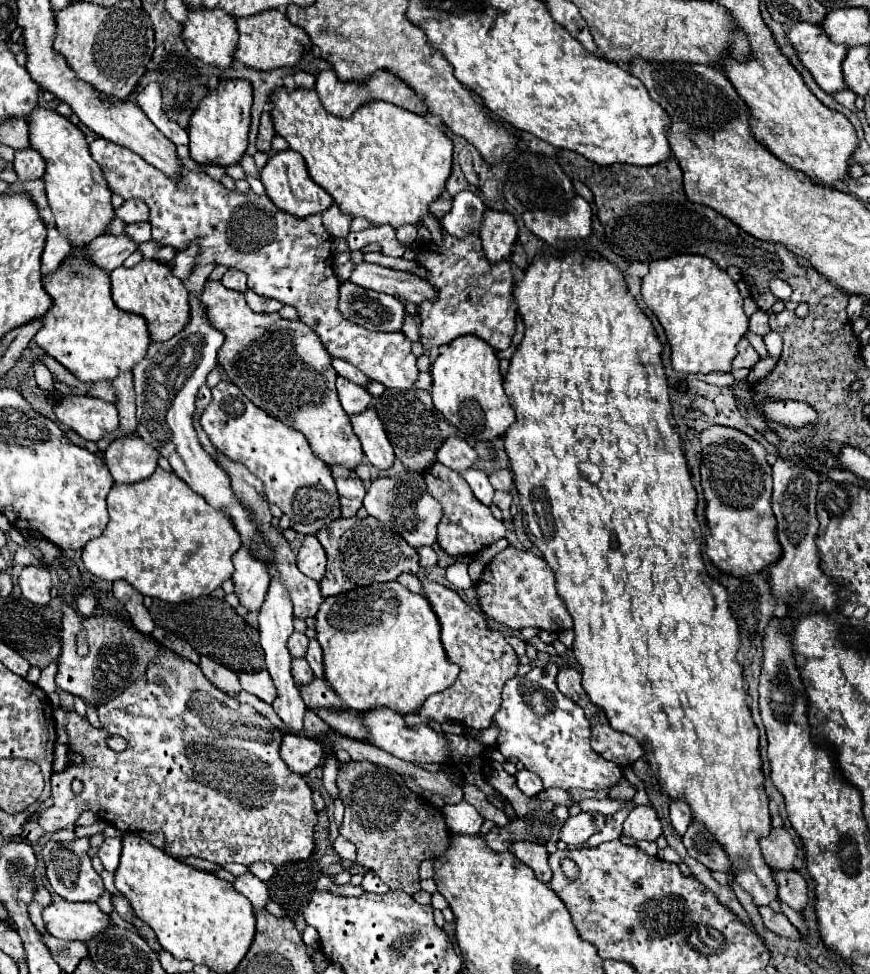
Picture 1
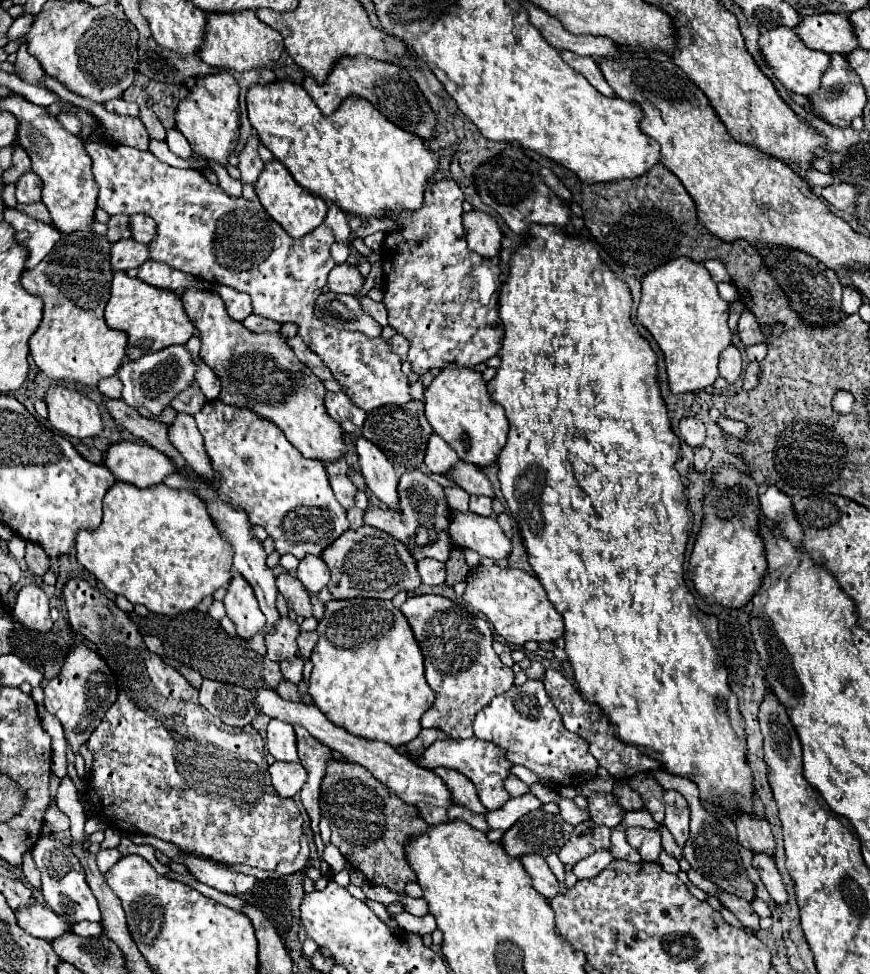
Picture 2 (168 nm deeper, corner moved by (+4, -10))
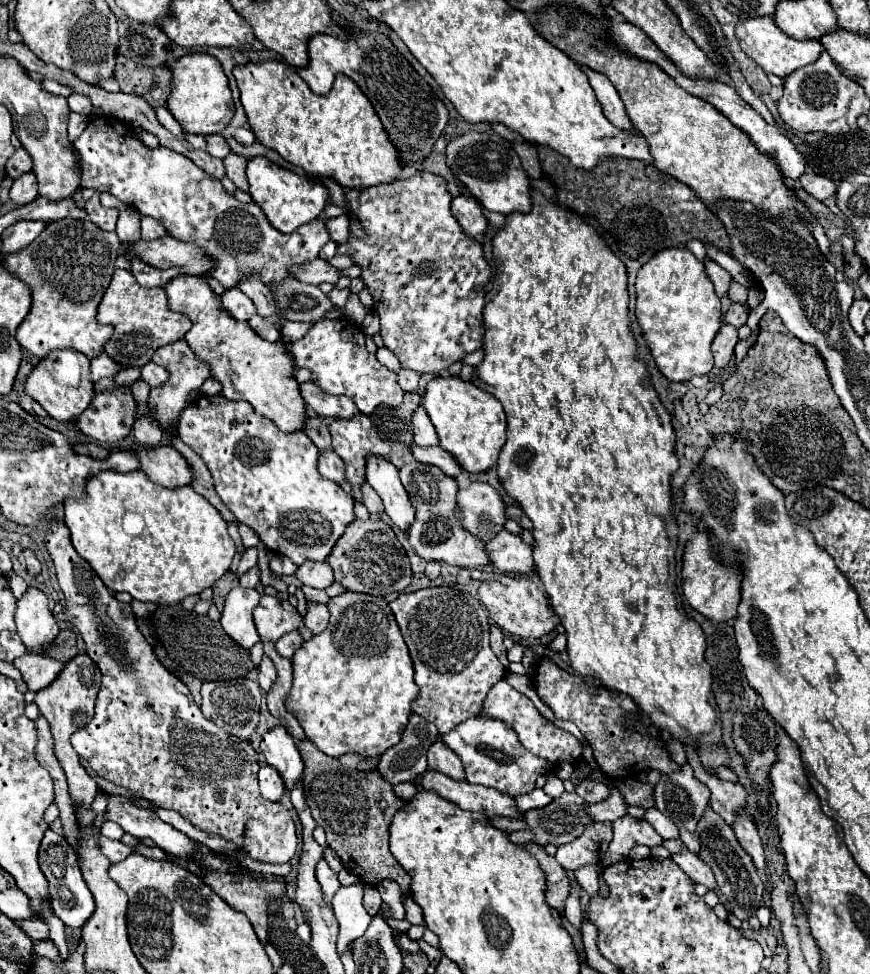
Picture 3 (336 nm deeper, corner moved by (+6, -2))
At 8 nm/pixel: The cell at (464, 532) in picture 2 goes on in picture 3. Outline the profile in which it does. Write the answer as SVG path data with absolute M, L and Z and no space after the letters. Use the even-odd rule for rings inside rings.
M506 529L504 533L498 533L496 539L488 541L486 549L498 573L530 575L534 571L532 547L526 545L518 535L508 533Z

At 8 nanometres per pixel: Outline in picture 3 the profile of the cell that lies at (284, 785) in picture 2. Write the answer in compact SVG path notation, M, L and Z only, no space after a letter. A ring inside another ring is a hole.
M270 765L258 771L258 781L260 781L260 793L264 799L278 801L284 795L284 785L280 785L280 773L276 773L276 769L272 769Z

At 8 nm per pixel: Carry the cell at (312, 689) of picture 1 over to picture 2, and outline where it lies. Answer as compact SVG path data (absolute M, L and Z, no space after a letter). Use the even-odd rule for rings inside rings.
M282 681L282 683L276 687L276 691L278 691L278 695L280 695L282 699L286 699L286 701L298 701L298 703L302 703L302 695L300 695L300 691L298 691L298 685L294 685L294 683L290 683L290 681Z

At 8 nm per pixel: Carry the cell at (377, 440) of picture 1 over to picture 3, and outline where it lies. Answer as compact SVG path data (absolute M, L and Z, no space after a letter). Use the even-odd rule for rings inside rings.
M368 457L368 461L366 461L366 481L384 501L386 513L392 519L392 523L400 531L408 531L414 523L414 513L416 511L410 503L410 497L408 497L404 485L400 483L398 469L388 459Z

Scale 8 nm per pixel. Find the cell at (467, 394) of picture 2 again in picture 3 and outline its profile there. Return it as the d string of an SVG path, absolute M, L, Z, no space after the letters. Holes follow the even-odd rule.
M444 375L428 383L424 407L440 437L440 447L448 451L464 471L482 473L496 465L498 453L506 443L506 413L492 395L460 377Z

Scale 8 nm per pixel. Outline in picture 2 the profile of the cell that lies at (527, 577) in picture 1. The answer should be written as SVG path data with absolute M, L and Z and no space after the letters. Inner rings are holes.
M480 565L470 569L466 583L468 587L462 599L476 611L484 613L494 625L496 633L506 639L506 643L522 647L526 641L556 641L564 635L564 619L548 601L546 589L538 581L538 577L522 569Z

